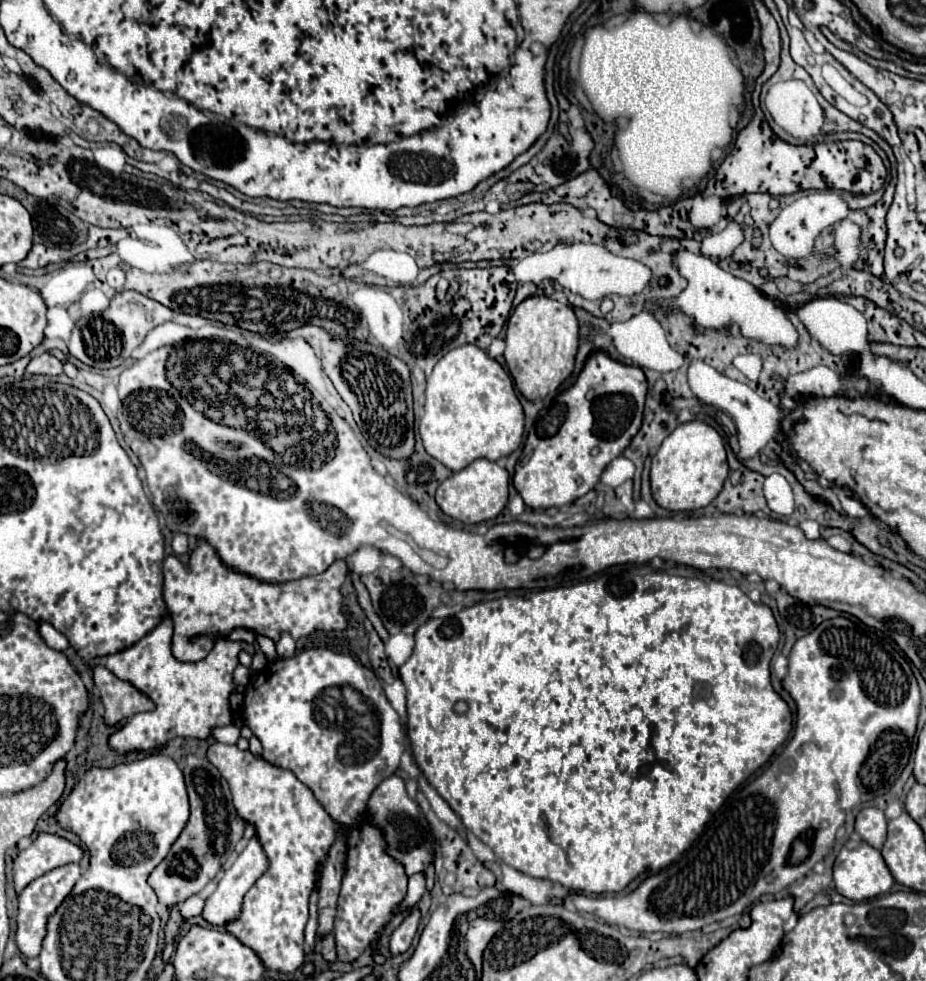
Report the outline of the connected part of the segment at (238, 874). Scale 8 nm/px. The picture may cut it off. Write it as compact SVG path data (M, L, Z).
M250 841L236 857L234 865L224 873L216 891L206 899L202 917L212 927L222 927L240 917L242 899L256 881L256 867L250 861Z

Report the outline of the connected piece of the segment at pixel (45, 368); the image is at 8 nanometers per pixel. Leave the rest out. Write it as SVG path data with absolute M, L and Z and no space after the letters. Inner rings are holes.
M44 353L40 357L34 357L28 367L26 367L28 375L60 375L62 373L62 363L52 357L50 353Z

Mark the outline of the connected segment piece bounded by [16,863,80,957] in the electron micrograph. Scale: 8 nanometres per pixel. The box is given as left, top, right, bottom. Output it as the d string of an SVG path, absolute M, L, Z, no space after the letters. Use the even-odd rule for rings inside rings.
M68 863L62 867L56 867L48 871L46 875L34 879L30 885L24 887L24 891L18 897L18 931L16 931L16 943L18 949L26 957L38 957L42 949L42 941L46 937L46 925L48 919L56 913L56 909L62 905L62 901L70 895L72 887L80 879L80 867L78 863Z

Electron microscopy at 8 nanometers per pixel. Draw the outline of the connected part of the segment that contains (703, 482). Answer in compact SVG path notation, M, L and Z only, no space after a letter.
M688 421L678 425L652 457L650 487L654 501L668 511L692 511L706 507L720 493L728 475L726 449L716 429L704 421Z

